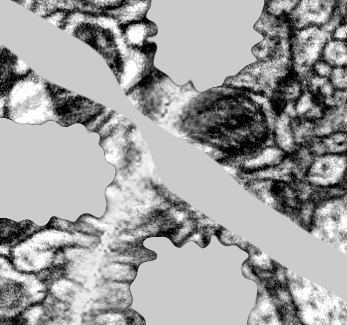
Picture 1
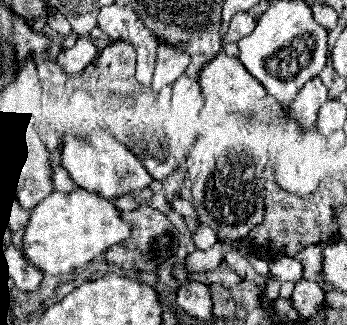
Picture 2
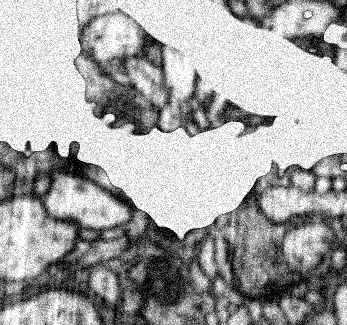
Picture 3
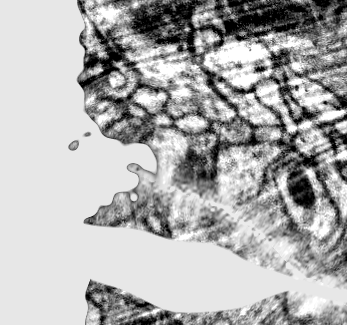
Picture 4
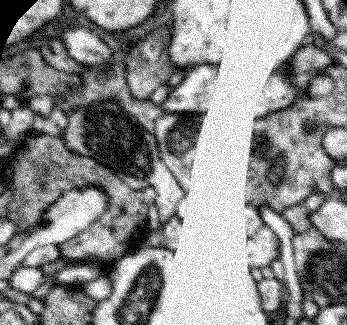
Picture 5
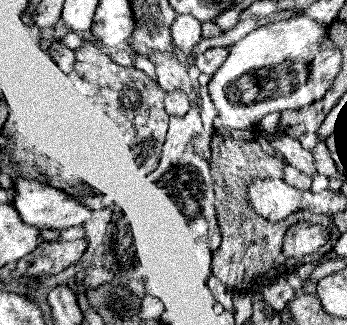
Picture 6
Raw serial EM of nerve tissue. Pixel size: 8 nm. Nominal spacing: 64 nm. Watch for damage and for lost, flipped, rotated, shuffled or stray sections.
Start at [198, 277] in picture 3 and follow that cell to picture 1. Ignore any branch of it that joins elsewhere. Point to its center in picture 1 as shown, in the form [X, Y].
[304, 102]

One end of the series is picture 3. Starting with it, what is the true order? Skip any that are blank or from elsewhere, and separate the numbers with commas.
3, 6, 5, 1, 2, 4

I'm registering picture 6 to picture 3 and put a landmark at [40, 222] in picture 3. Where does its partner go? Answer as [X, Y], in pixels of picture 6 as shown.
[12, 223]

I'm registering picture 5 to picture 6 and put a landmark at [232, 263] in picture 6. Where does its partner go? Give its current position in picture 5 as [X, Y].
[36, 159]

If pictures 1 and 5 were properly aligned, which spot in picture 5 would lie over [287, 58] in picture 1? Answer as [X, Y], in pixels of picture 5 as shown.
[26, 147]

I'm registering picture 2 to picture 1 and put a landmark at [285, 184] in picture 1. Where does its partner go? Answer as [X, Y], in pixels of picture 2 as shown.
[172, 247]

